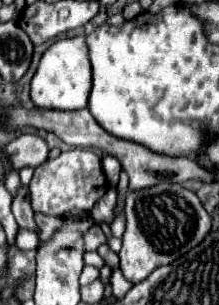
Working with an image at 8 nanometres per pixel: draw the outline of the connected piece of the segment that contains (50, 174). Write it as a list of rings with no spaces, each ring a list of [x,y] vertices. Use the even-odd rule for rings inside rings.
[[[81,147],[67,149],[67,151],[61,151],[59,157],[45,161],[43,165],[39,165],[35,169],[31,185],[29,185],[31,207],[37,213],[55,215],[55,217],[63,217],[63,215],[69,215],[73,211],[91,213],[93,205],[107,191],[107,189],[95,189],[103,183],[105,183],[105,173],[101,169],[101,157],[99,155],[95,155],[91,149],[81,149]],[[91,175],[95,175],[95,177],[91,177]],[[87,179],[91,179],[93,189],[85,189]]]

